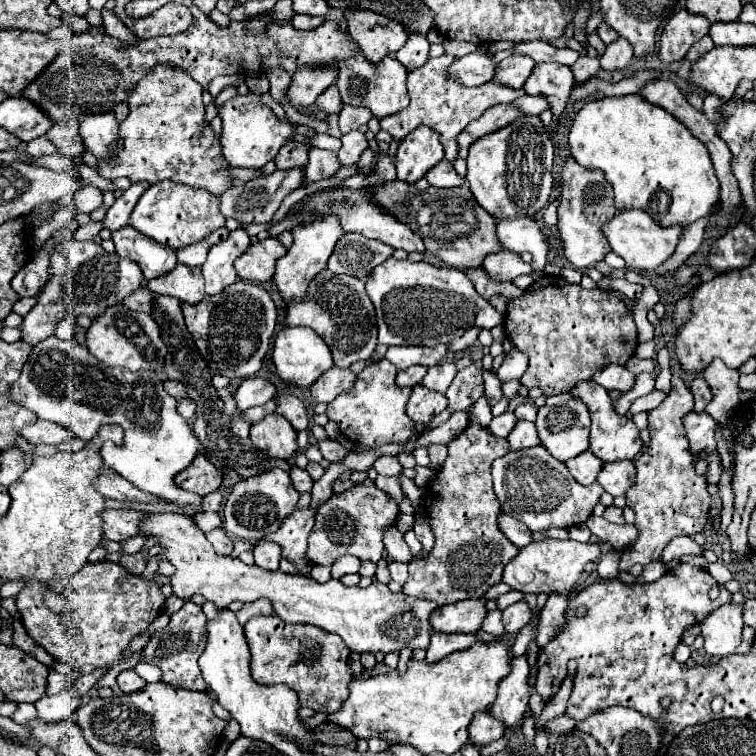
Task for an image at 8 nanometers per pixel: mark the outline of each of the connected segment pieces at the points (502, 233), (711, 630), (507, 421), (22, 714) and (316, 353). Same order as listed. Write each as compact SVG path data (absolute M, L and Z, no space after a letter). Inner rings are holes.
M501 218L495 224L495 234L503 248L513 252L531 252L533 266L537 272L545 270L547 264L547 242L533 218Z
M725 604L711 612L701 624L701 636L705 638L705 652L709 656L731 656L741 644L741 620L743 604Z
M507 410L507 412L503 412L501 416L495 416L495 418L491 420L489 430L491 430L495 436L499 436L499 438L507 438L507 434L511 432L511 428L513 428L515 424L517 424L515 414L513 414L511 410Z
M20 703L17 705L17 709L12 715L12 720L22 725L36 717L37 711L34 704Z
M285 326L273 344L273 362L277 368L277 374L295 386L311 386L325 370L333 368L333 358L331 350L327 344L307 327L287 327Z

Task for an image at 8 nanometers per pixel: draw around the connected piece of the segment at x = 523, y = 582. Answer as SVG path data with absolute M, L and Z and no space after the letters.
M545 538L541 542L531 542L529 546L521 548L517 558L511 560L505 566L503 580L509 584L513 590L519 592L559 592L559 594L569 594L569 590L577 584L579 576L585 570L587 562L597 562L603 556L603 544L601 542L575 542L575 540L555 540L555 538Z

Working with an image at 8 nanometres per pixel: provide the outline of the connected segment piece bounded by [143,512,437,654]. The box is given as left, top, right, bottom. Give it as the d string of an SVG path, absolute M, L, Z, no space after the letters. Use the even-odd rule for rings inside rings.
M149 514L145 524L143 524L143 534L145 536L159 536L159 542L165 544L163 556L177 568L177 572L171 576L171 586L173 594L179 598L191 598L193 594L201 594L205 600L211 600L217 608L227 608L233 600L241 602L255 602L259 598L267 598L273 604L273 612L289 624L313 624L319 626L327 632L339 634L347 648L351 652L397 652L403 648L427 648L429 638L431 638L431 624L429 624L429 614L437 608L437 602L429 600L419 600L405 596L403 592L391 594L389 588L381 582L373 582L369 588L359 588L359 586L343 586L339 580L329 580L325 584L315 582L309 576L299 576L299 574L285 574L281 570L269 572L259 566L245 566L239 558L229 558L229 556L217 556L205 534L199 530L199 526L183 514Z

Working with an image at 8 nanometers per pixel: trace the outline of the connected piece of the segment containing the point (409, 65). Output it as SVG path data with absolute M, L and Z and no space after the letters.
M409 34L405 46L401 50L395 52L395 58L407 68L407 70L415 70L421 68L427 62L427 54L429 54L429 40L423 34Z

